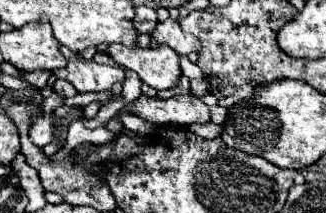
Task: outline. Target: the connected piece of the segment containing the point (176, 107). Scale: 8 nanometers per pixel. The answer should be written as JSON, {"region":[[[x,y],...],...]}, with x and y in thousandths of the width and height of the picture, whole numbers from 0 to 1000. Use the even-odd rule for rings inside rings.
{"region":[[[433,446],[402,493],[383,502],[390,531],[439,549],[475,587],[586,587],[586,577],[635,577],[647,559],[641,502],[598,446],[537,446],[518,465],[475,465]]]}

